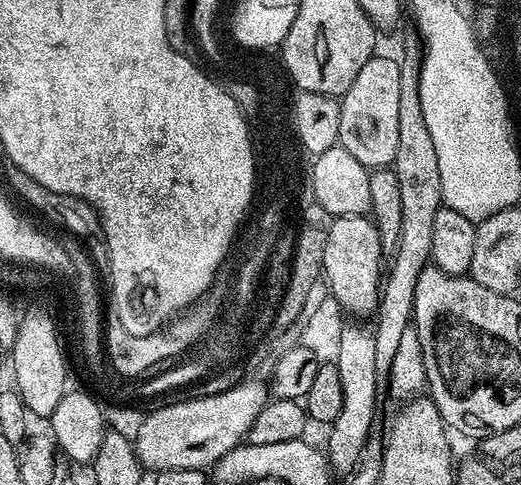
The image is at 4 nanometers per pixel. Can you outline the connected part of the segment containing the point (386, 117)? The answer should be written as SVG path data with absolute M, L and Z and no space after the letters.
M375 55L360 75L352 79L352 87L340 98L340 131L338 144L353 155L367 170L393 166L399 134L400 67L393 57Z

